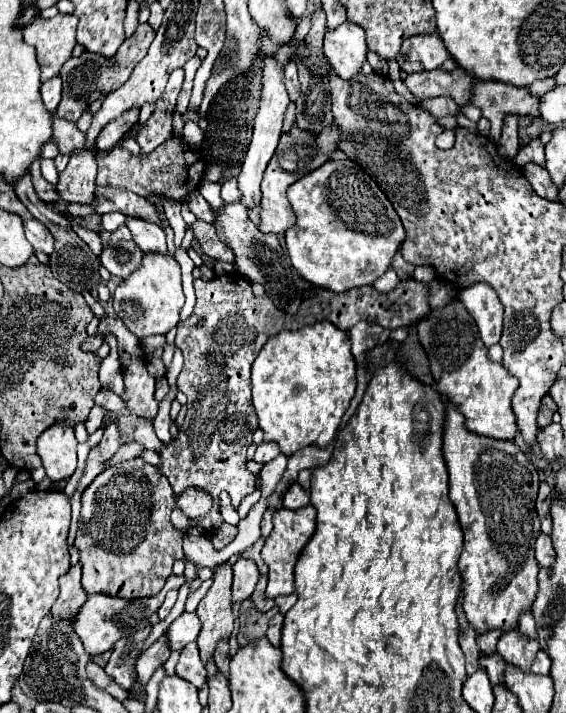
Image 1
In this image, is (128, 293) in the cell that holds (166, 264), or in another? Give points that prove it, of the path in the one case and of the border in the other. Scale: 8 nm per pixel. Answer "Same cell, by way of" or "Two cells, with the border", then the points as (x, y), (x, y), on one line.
Same cell, by way of (132, 288)

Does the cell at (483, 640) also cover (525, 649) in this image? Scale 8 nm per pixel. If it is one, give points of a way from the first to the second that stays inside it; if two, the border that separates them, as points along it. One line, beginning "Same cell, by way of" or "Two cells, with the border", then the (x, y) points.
Two cells, with the border (496, 653), (498, 640), (500, 640), (500, 636), (502, 636), (503, 633)

